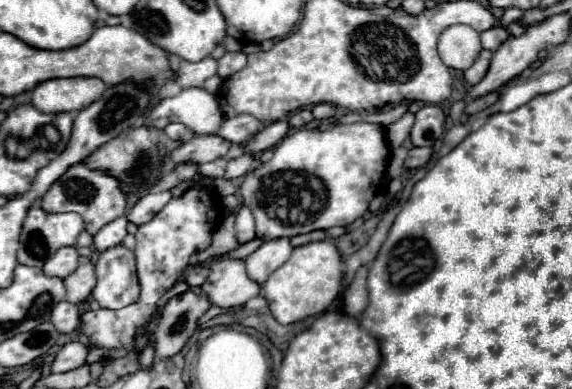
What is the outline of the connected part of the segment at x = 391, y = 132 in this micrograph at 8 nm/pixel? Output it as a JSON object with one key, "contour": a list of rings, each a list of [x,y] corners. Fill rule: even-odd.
{"contour":[[[407,112],[403,118],[399,118],[397,122],[385,126],[385,138],[387,138],[387,144],[391,150],[399,148],[407,138],[409,138],[409,132],[411,132],[411,126],[415,122],[415,116],[411,112]]]}

